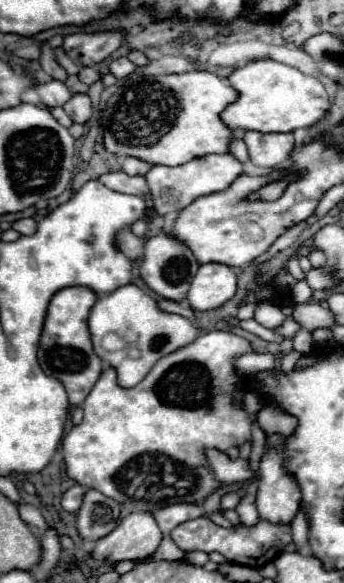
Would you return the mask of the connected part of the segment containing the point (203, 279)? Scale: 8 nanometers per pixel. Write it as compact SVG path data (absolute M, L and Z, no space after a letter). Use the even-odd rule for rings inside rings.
M221 263L201 265L191 281L187 299L195 311L209 311L221 307L235 295L237 277L231 267Z

